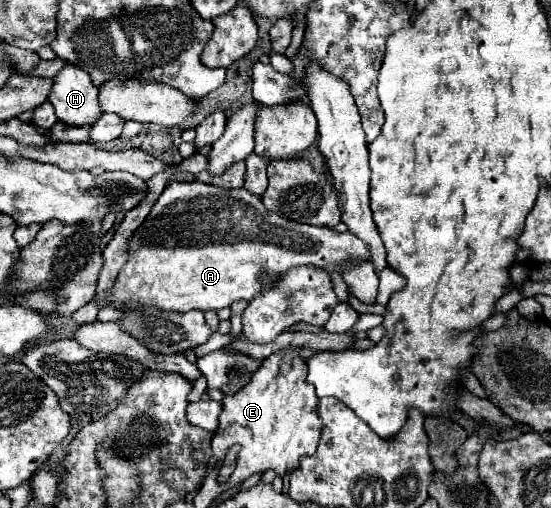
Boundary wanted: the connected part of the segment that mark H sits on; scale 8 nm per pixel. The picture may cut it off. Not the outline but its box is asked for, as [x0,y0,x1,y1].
[48,64,104,126]

